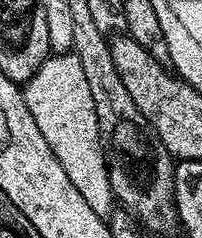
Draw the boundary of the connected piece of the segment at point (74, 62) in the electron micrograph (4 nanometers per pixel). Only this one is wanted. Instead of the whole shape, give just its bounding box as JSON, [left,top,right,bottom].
[24,53,116,216]

